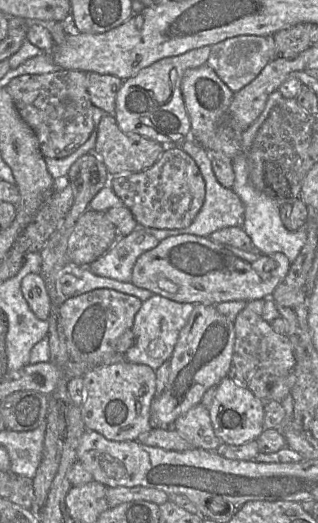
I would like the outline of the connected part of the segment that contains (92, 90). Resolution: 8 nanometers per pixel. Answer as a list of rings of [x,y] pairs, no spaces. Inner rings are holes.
[[[87,72],[88,93],[92,104],[114,115],[116,96],[123,81],[114,75]]]

